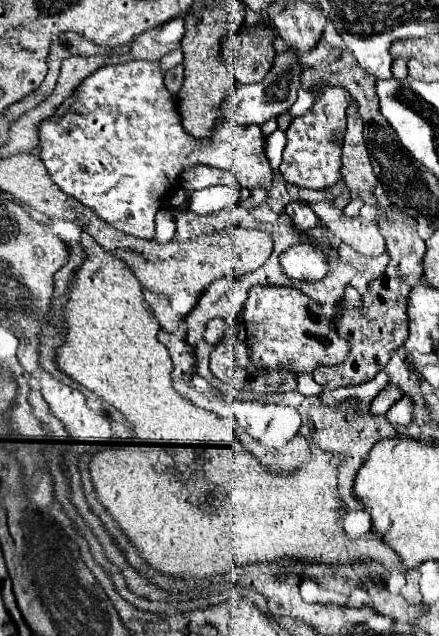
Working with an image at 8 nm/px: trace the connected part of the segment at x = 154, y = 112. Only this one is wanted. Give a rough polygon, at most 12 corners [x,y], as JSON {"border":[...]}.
{"border":[[152,61],[38,125],[60,191],[138,239],[202,163],[272,189],[260,127],[186,135]]}

